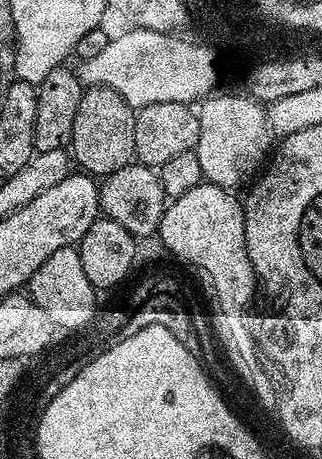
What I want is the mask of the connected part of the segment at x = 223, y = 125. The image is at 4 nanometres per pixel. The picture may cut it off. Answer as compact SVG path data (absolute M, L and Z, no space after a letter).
M211 95L199 105L197 115L200 136L194 151L197 160L200 161L202 177L205 181L214 186L234 190L258 168L261 169L271 151L272 131L269 113L260 102L247 95L218 95Z

